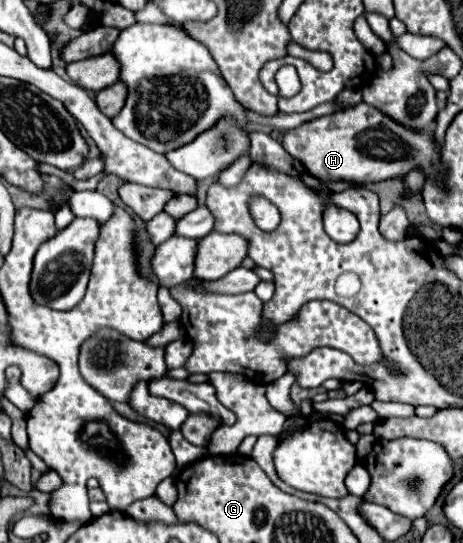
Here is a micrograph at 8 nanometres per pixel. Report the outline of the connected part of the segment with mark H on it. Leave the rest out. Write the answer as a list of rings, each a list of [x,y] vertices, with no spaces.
[[[366,103],[340,109],[286,131],[282,147],[298,159],[312,177],[324,183],[344,181],[350,185],[368,185],[390,177],[402,177],[412,167],[424,167],[426,175],[432,175],[432,171],[440,173],[442,169],[440,153],[428,133],[416,133],[392,123],[390,117]]]

